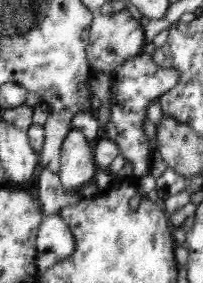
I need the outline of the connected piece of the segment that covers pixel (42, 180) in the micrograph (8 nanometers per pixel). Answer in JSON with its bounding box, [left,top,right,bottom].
[37,168,77,216]

